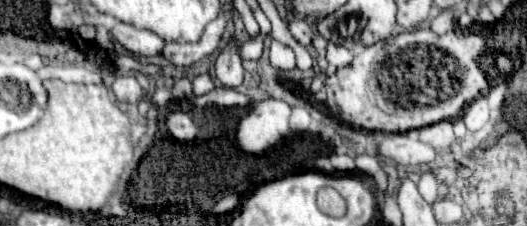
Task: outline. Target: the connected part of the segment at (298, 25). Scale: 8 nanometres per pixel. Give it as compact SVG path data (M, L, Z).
M292 16L290 22L288 22L288 28L290 28L290 34L302 42L302 44L310 44L312 42L312 28L310 24L304 20L304 18L298 18L298 16Z

